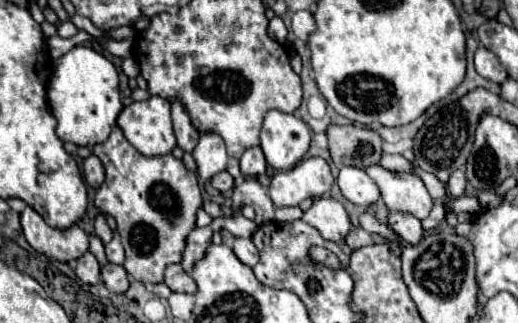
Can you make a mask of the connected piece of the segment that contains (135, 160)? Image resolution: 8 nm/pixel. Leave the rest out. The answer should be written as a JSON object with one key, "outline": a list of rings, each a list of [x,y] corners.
{"outline":[[[118,125],[112,127],[108,141],[94,145],[92,151],[106,171],[94,205],[100,213],[112,215],[118,223],[118,233],[126,251],[122,267],[142,283],[162,283],[166,265],[180,263],[184,239],[196,227],[196,211],[202,205],[196,175],[170,153],[158,157],[138,153]]]}

